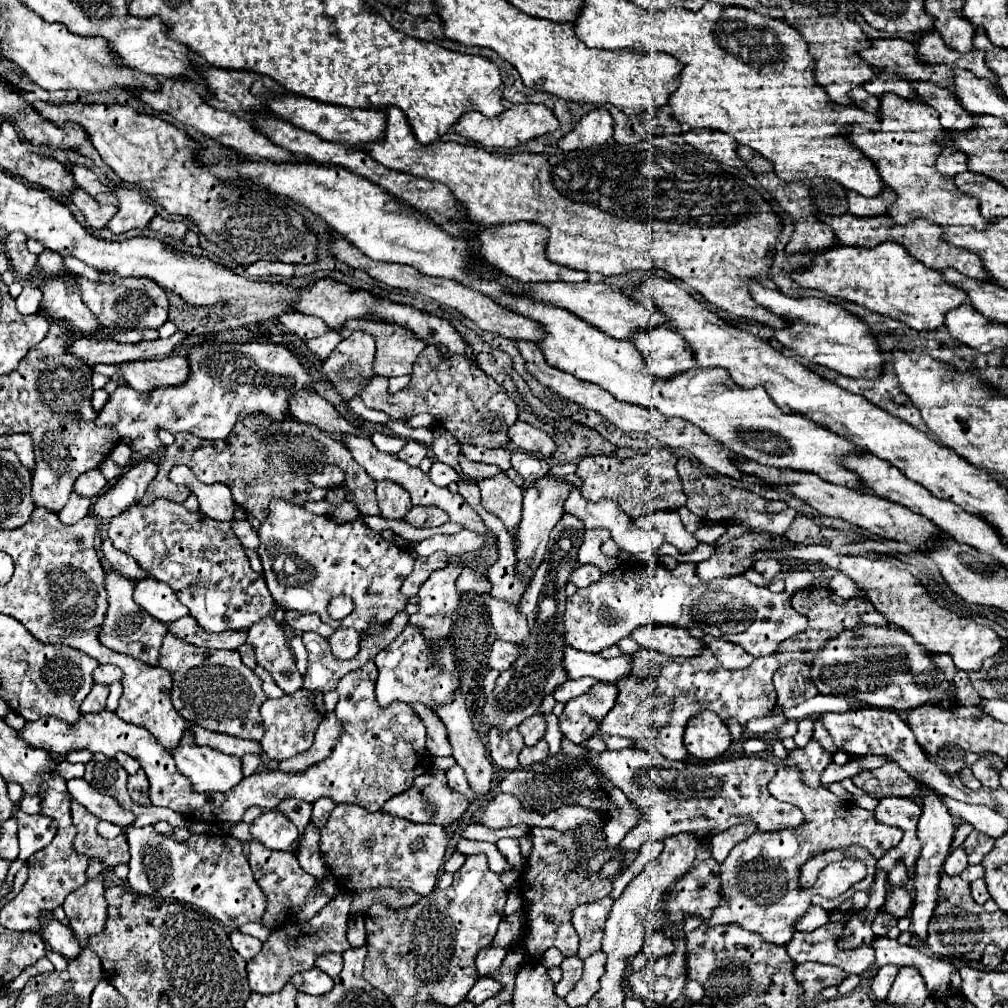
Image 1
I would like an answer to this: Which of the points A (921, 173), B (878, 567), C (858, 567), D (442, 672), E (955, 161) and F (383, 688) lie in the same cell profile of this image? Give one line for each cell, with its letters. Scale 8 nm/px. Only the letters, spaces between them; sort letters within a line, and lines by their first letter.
A
B C
D F
E

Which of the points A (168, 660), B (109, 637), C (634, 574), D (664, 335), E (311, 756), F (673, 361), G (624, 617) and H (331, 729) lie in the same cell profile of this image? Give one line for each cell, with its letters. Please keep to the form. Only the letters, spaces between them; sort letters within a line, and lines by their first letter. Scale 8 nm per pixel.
A
B
C G
D F
E H

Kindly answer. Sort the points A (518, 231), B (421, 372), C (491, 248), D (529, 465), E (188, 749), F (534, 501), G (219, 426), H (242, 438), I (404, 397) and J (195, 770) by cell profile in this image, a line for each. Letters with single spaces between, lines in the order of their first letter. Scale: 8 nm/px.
A C
B I
D
E J
F
G
H

